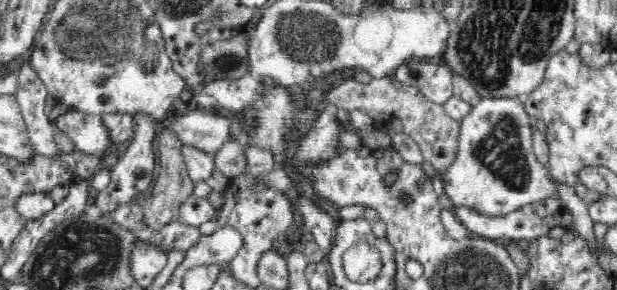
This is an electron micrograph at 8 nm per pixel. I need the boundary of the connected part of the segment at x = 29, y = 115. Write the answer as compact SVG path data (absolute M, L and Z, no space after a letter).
M27 62L22 65L17 77L16 97L22 108L32 149L42 154L53 154L58 149L54 144L51 123L47 117L48 109L44 106L48 93L33 73Z

